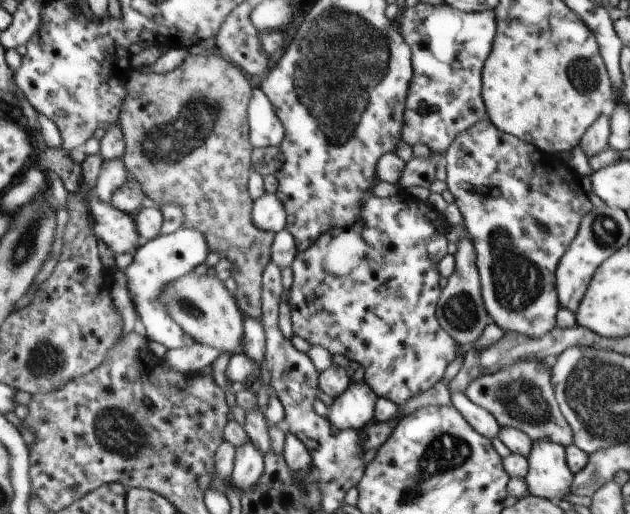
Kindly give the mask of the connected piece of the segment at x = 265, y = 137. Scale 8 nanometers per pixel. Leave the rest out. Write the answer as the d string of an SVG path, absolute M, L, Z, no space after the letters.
M257 87L252 91L247 114L251 146L253 148L279 147L285 138L283 124L277 118L275 109L265 93Z

